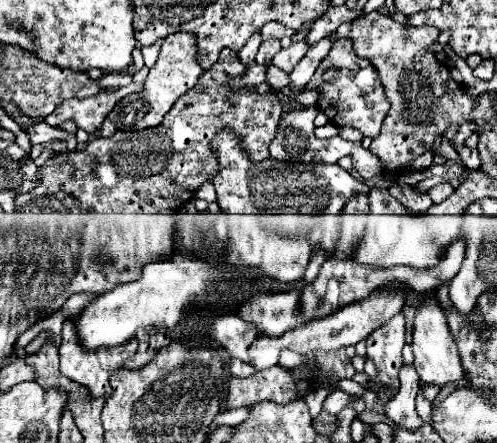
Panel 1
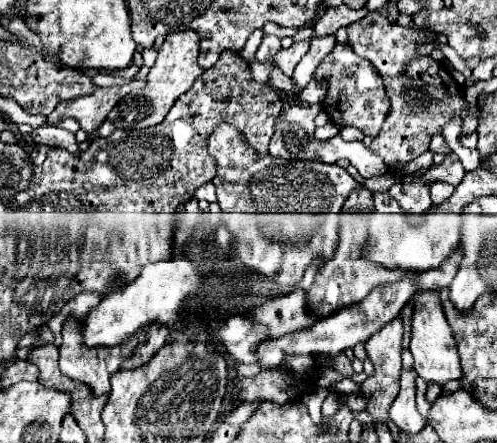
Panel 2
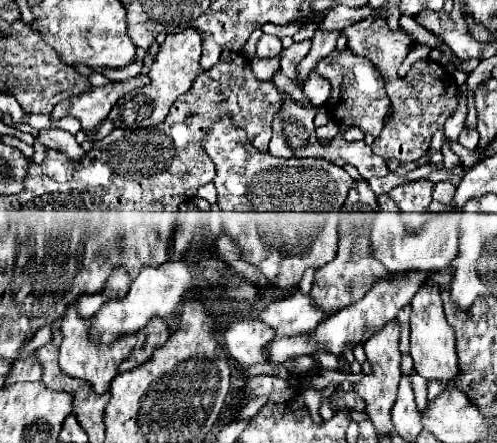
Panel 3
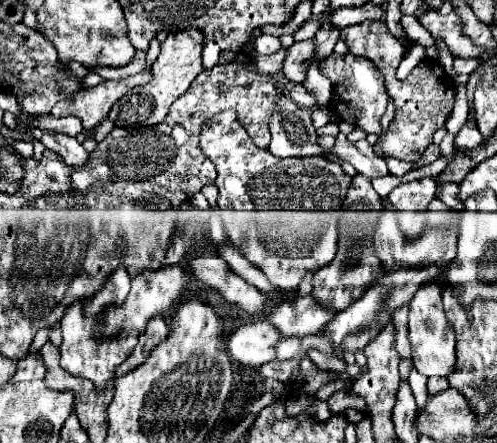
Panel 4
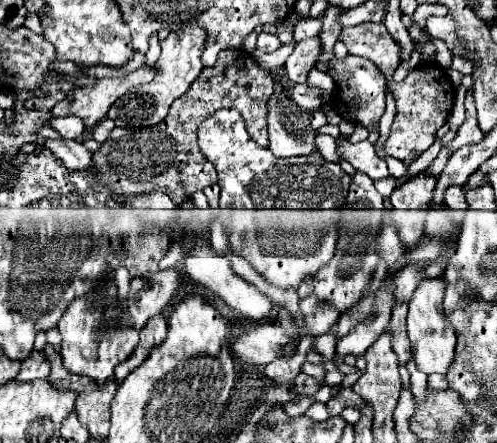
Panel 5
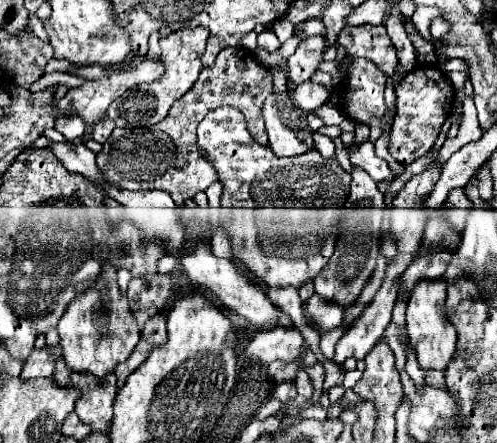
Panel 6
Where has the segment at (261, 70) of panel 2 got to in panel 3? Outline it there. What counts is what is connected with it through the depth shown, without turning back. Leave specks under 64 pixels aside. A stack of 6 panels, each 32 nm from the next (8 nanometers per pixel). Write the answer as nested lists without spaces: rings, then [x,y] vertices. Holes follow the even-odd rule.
[[[280,54],[274,58],[252,58],[252,70],[258,80],[270,80],[280,68]]]

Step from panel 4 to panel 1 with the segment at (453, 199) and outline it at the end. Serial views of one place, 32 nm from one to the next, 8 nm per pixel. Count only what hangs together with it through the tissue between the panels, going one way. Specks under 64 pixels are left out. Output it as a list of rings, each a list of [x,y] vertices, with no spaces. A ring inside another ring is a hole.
[[[436,184],[434,188],[428,190],[428,194],[430,194],[430,198],[432,198],[434,204],[440,204],[440,202],[446,200],[452,192],[454,192],[454,188],[452,188],[450,184]]]

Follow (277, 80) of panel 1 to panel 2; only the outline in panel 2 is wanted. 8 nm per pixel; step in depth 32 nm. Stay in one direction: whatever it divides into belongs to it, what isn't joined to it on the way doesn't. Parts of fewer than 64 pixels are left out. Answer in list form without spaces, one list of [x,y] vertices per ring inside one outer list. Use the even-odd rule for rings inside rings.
[[[274,68],[274,72],[270,74],[270,84],[278,90],[284,90],[284,92],[294,92],[296,90],[294,80],[288,78],[284,72],[280,72],[280,68]]]

